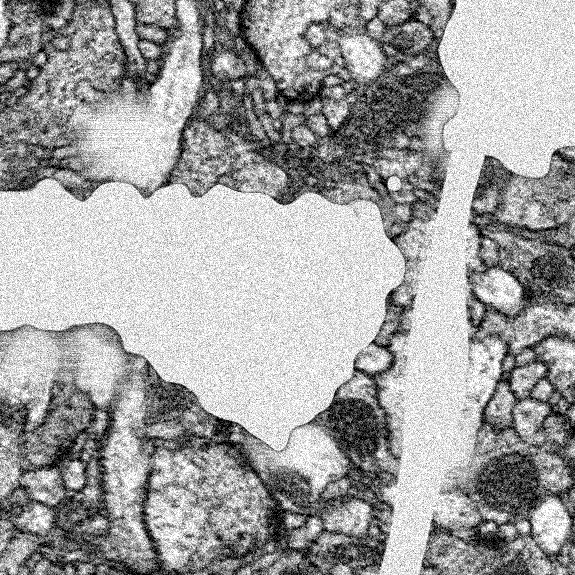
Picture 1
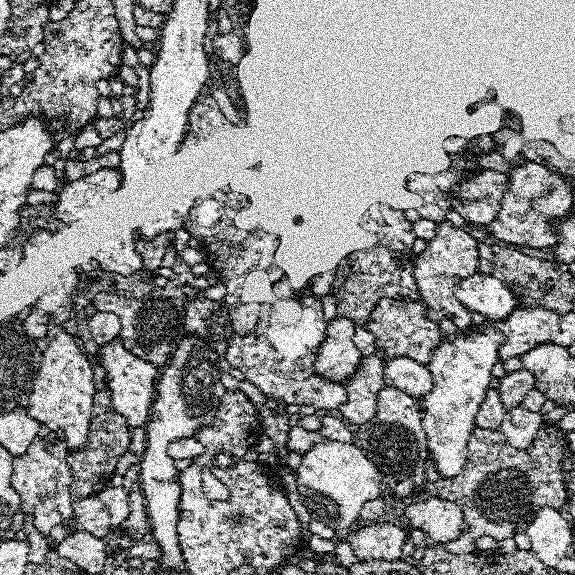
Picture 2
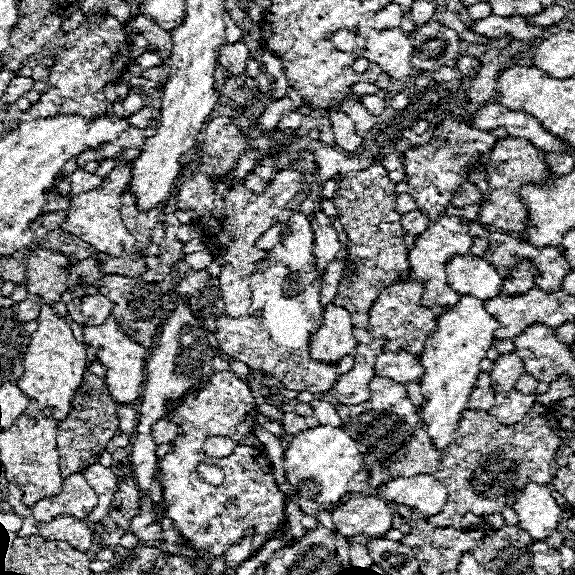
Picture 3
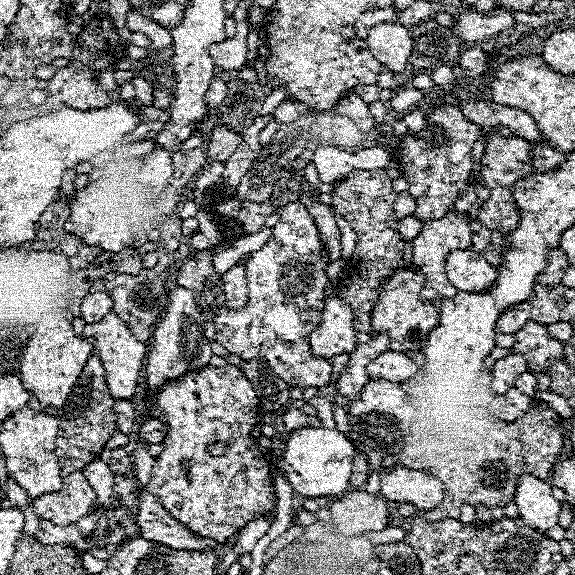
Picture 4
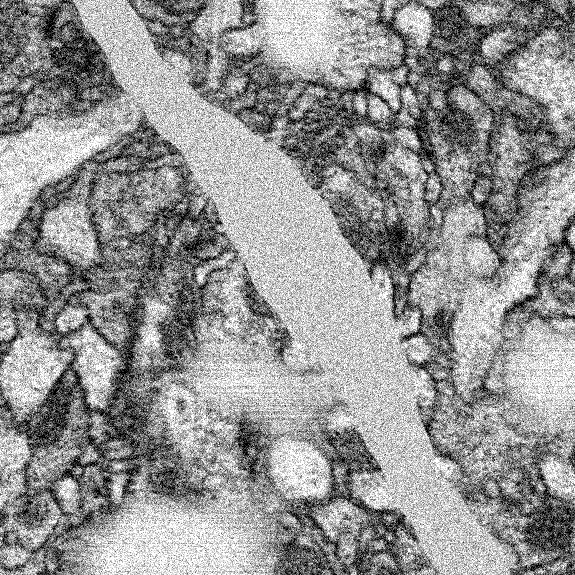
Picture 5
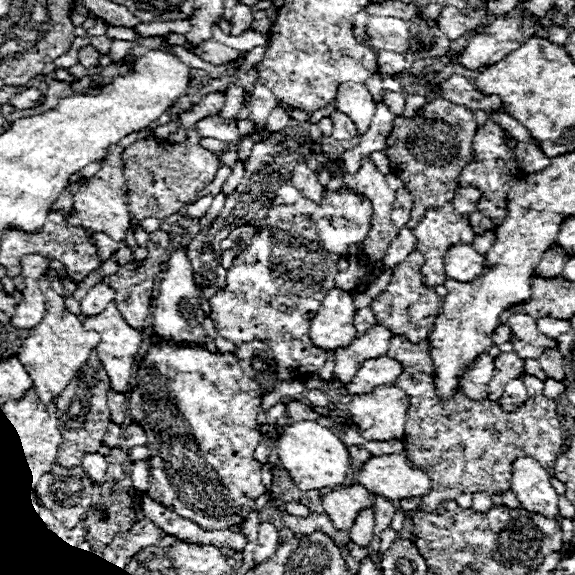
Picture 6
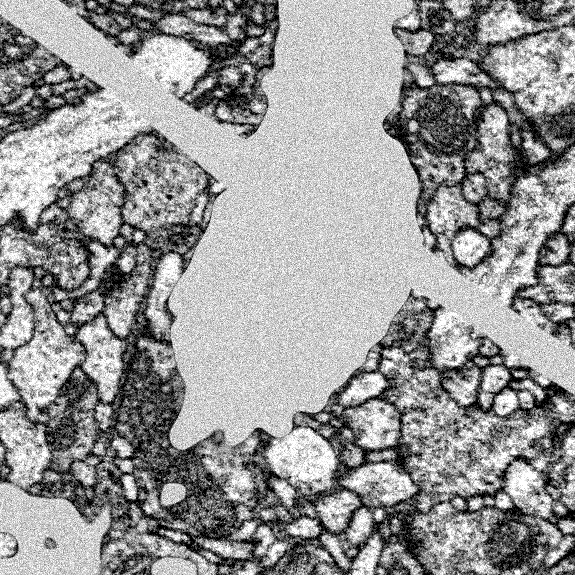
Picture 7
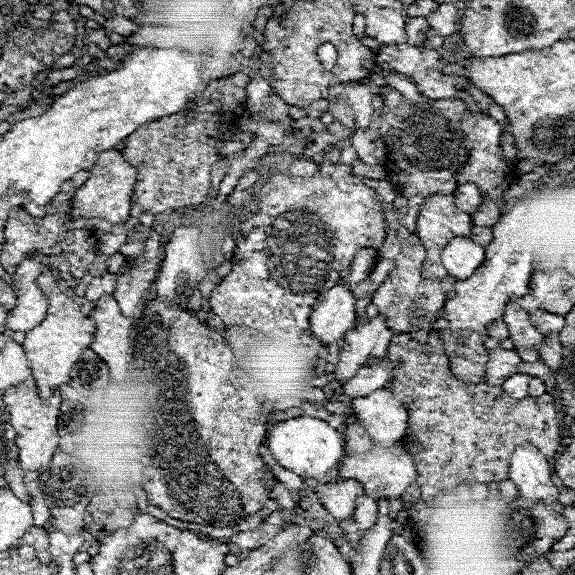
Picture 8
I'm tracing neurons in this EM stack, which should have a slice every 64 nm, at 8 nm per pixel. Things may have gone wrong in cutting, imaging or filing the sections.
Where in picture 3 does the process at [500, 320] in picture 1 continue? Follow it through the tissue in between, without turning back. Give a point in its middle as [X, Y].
[515, 314]

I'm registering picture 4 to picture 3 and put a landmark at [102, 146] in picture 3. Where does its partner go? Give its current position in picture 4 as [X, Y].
[102, 146]

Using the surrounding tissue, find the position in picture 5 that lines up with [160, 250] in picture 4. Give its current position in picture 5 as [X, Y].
[132, 268]

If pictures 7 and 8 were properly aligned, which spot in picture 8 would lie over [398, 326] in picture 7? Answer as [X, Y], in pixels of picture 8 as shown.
[409, 310]

